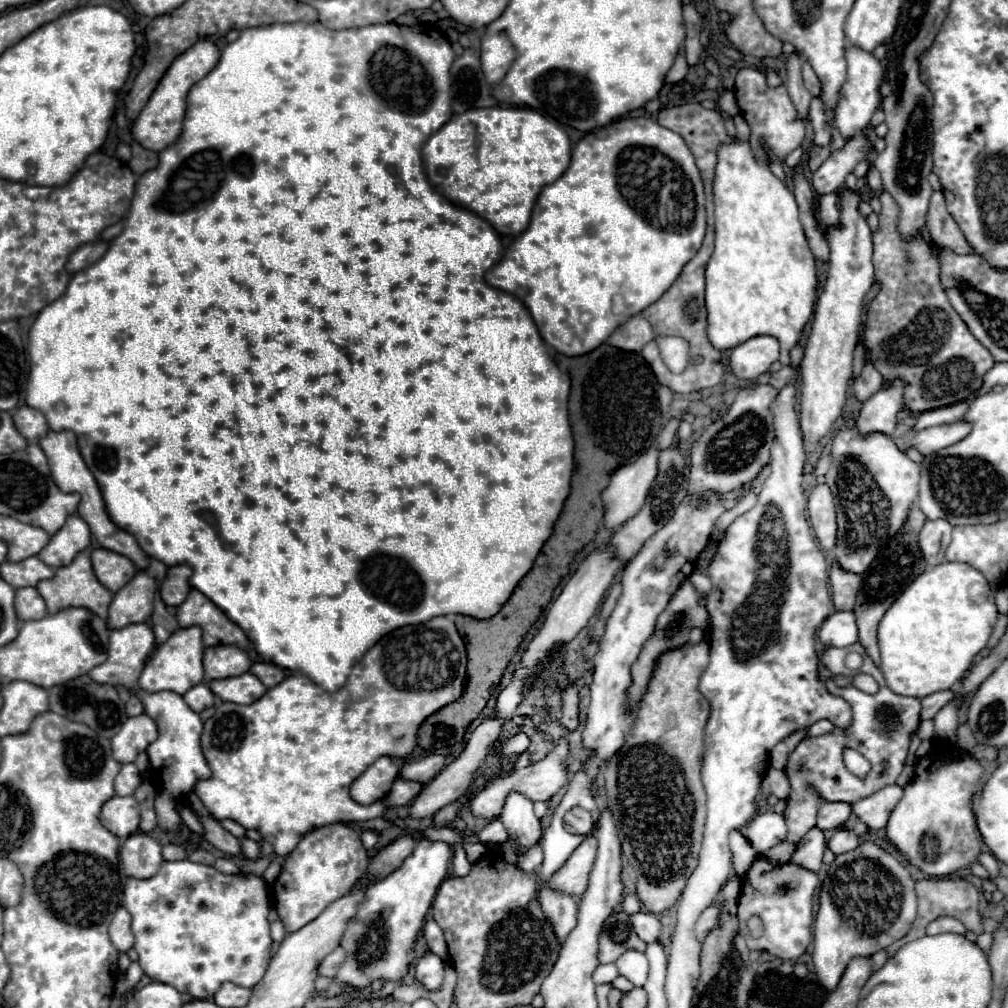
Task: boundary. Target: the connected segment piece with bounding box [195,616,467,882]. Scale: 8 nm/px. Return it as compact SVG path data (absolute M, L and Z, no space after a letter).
M439 616L439 618L431 618L429 622L425 624L419 624L419 626L403 626L387 636L383 636L363 658L363 662L359 662L355 668L353 668L353 674L349 678L349 688L341 688L337 692L325 692L321 690L311 678L303 676L303 674L293 674L293 676L287 676L281 684L277 684L275 688L269 688L265 696L261 696L257 702L249 704L249 706L241 706L241 704L231 704L231 702L223 702L217 706L215 714L205 722L205 730L201 734L201 748L203 748L203 754L207 758L207 764L213 772L213 776L209 780L201 780L197 782L195 786L195 794L199 796L201 792L201 802L205 804L205 808L211 812L213 818L217 820L223 820L223 818L231 818L235 822L239 822L243 828L253 828L261 834L261 838L265 842L269 842L275 850L275 854L279 856L279 860L271 862L271 866L267 868L265 872L265 882L273 882L283 864L283 858L299 844L299 840L315 830L315 828L321 828L321 826L327 826L327 824L335 824L335 822L351 822L351 820L371 820L371 818L377 818L377 816L383 816L387 814L387 804L379 800L377 804L379 806L358 804L355 800L351 800L349 796L349 786L351 782L365 772L365 768L369 768L379 756L391 756L391 758L407 758L413 748L417 746L417 730L421 726L421 722L435 714L437 710L441 710L443 706L455 702L461 692L463 692L463 684L465 684L465 668L467 668L467 650L465 650L465 642L463 638L459 636L457 628L455 628L455 622L451 616Z

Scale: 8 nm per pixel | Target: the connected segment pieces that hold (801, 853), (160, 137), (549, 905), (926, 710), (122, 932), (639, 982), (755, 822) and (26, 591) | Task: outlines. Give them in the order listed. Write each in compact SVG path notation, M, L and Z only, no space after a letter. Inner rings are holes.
M811 828L805 838L801 840L801 844L797 846L795 854L793 854L793 862L795 864L801 864L813 872L817 872L823 864L823 852L827 848L827 840L825 840L825 834L823 830L819 828Z
M201 40L193 48L183 52L171 64L171 68L165 72L165 76L161 78L153 96L149 98L147 106L137 116L137 120L131 128L133 140L139 142L143 148L153 150L153 152L161 152L163 148L169 148L171 144L175 144L175 140L181 136L183 116L185 116L185 98L187 98L189 88L195 82L199 82L203 76L207 76L207 72L211 72L217 62L219 62L219 50L213 42L207 42L207 40Z
M541 890L539 902L543 908L543 914L547 916L547 922L551 928L555 928L555 936L559 936L559 944L567 940L567 932L575 928L575 912L577 912L577 900L573 896L563 896L553 890Z
M941 690L935 694L929 694L921 700L923 704L923 712L921 712L921 720L933 718L945 704L949 704L953 700L953 690Z
M119 906L111 924L109 924L109 936L113 946L119 952L127 952L129 948L133 948L133 932L131 932L131 914Z
M627 950L617 962L619 974L625 976L627 980L631 980L635 986L643 986L647 980L647 958L643 952L635 952L635 950Z
M759 812L741 832L759 854L765 854L769 848L785 840L787 824L777 812Z
M19 588L15 592L15 610L17 616L27 622L27 620L41 620L43 616L47 616L45 610L45 600L39 596L37 588Z

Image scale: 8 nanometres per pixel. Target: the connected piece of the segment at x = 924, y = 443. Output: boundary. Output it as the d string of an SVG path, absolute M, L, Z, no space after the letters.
M965 420L953 422L953 424L941 424L941 426L933 426L933 428L925 428L921 432L909 432L905 438L897 440L899 446L907 446L913 444L923 456L939 452L941 448L947 448L951 444L957 444L959 440L963 440L967 434L971 432L971 424L967 424Z

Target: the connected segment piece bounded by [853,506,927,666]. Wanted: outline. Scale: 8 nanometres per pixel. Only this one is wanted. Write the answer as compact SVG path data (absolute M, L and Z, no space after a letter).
M911 508L907 522L903 528L895 534L895 538L889 540L889 544L879 552L879 556L873 560L869 570L863 574L863 586L857 594L855 602L855 616L857 616L857 626L859 626L859 642L865 646L867 654L873 658L873 662L879 666L879 646L877 646L877 628L887 612L887 608L897 600L897 596L919 576L927 570L927 562L923 560L923 554L919 552L919 542L917 536L925 524L927 516L919 512L919 508Z

